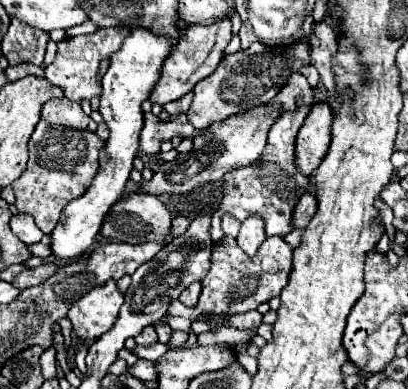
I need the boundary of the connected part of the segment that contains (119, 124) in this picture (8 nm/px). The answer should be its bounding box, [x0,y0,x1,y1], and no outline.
[50,28,174,260]

